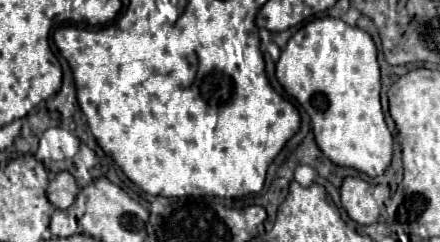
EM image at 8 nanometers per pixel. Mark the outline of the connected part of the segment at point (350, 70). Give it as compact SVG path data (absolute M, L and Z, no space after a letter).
M337 18L313 20L289 38L277 62L275 74L283 90L289 96L293 96L309 114L315 142L319 150L327 158L331 158L331 162L335 162L337 166L355 168L371 178L385 172L385 168L391 164L393 138L391 138L391 132L387 130L381 104L379 104L381 84L379 84L377 48L367 32L363 32L357 26L347 26L343 20L337 20Z

